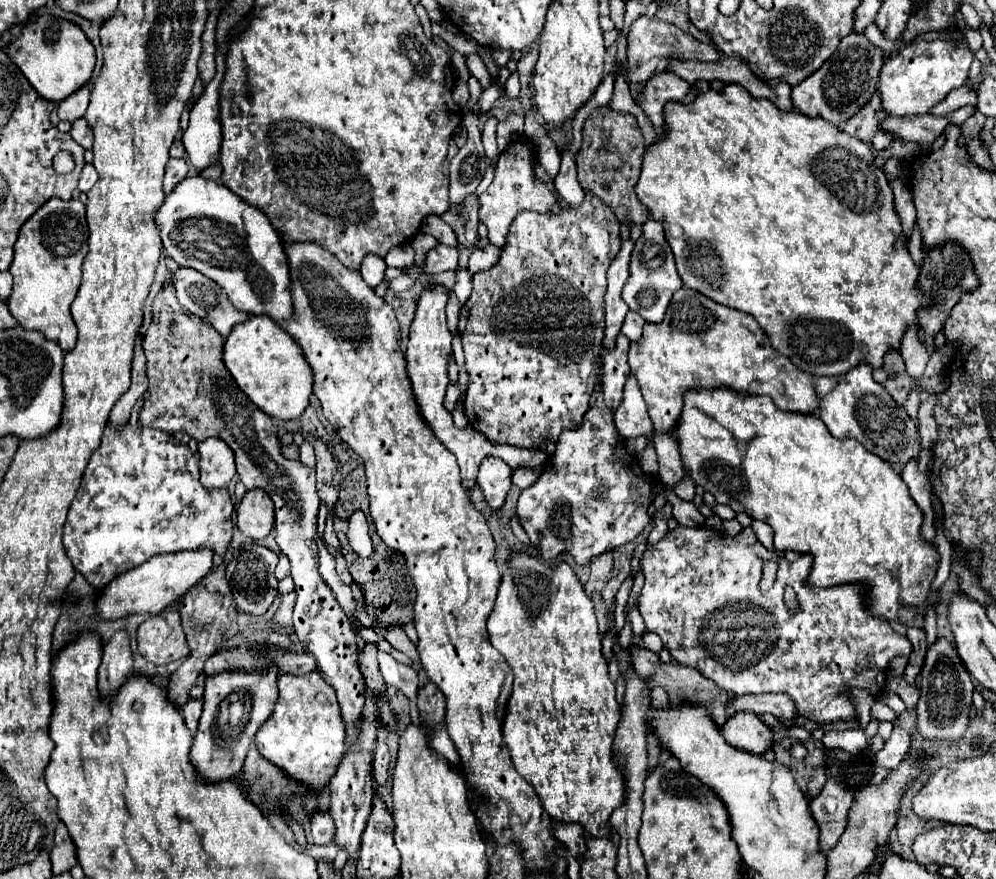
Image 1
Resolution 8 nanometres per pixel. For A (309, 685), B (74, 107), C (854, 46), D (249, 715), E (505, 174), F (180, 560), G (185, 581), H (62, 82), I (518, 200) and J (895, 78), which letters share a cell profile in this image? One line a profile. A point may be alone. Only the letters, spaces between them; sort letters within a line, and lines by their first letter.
A
B
C
D
E I
F G
H
J

